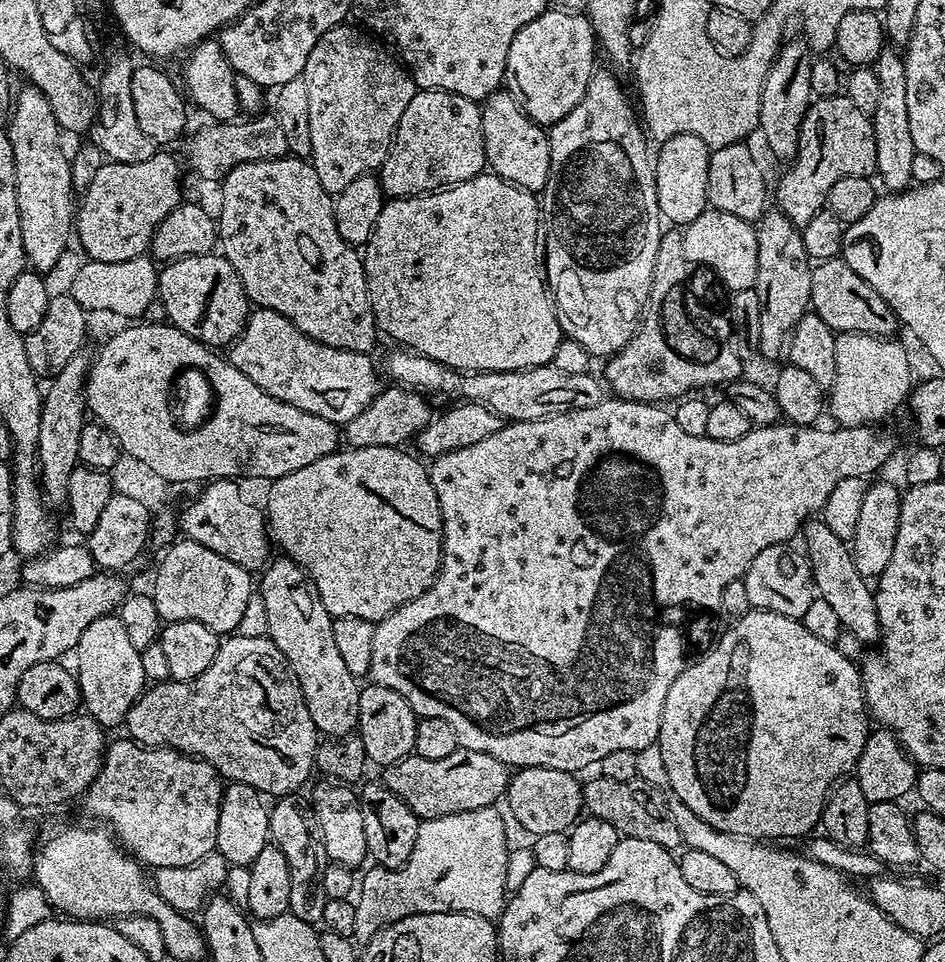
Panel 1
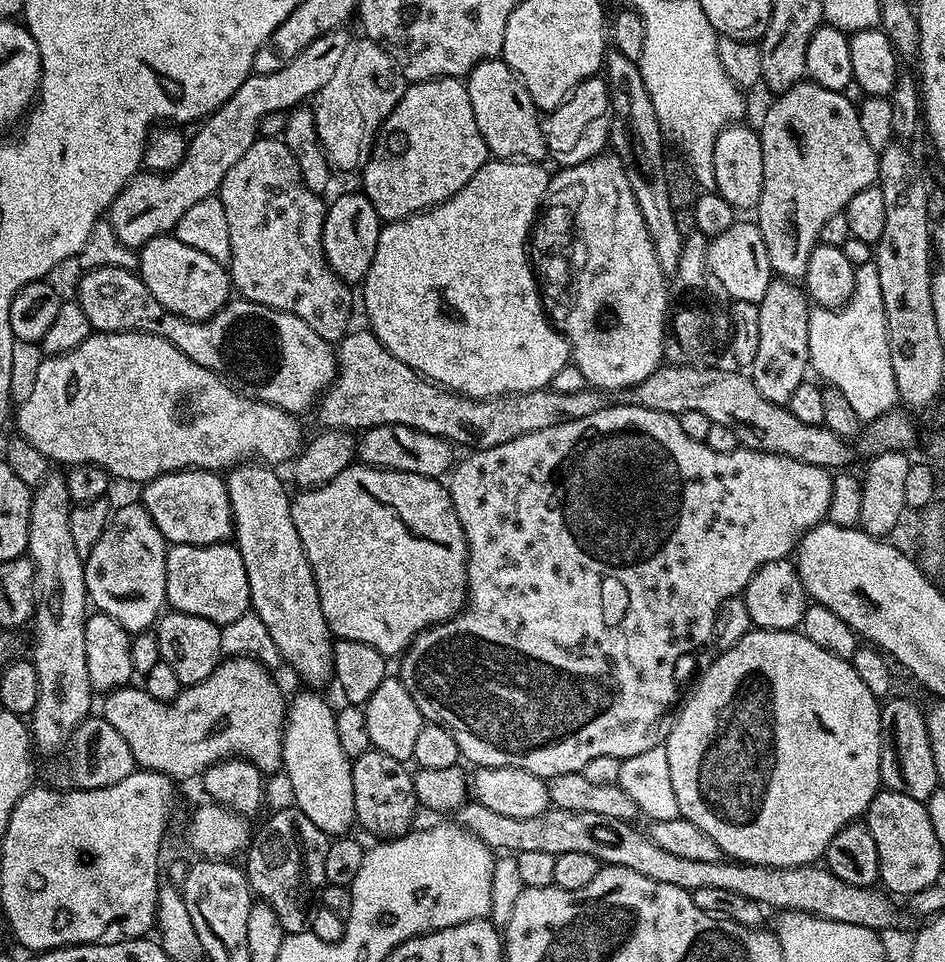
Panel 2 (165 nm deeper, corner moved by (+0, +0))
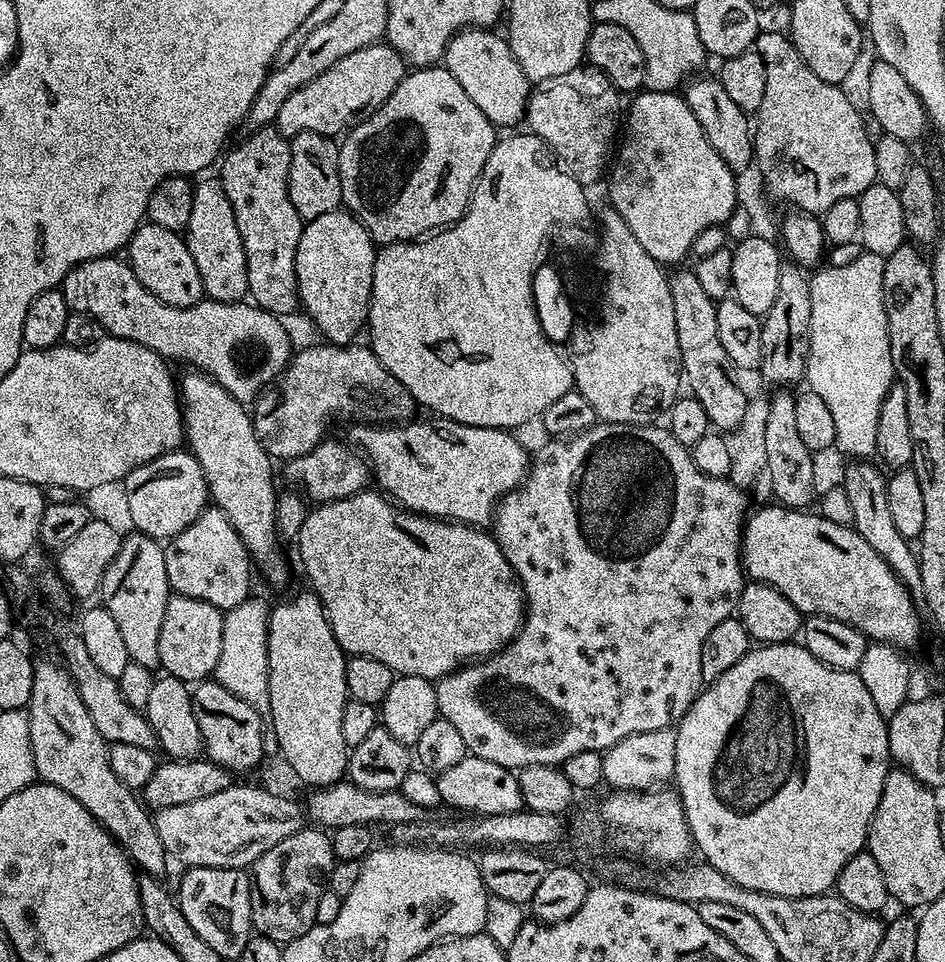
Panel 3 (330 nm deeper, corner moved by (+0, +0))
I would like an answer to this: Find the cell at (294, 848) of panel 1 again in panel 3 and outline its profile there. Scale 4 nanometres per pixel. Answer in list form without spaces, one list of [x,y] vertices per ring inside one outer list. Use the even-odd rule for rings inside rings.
[[[305,826],[298,834],[282,838],[278,846],[270,846],[250,865],[253,929],[283,946],[315,928],[318,898],[325,892],[333,863],[329,833],[316,826]]]

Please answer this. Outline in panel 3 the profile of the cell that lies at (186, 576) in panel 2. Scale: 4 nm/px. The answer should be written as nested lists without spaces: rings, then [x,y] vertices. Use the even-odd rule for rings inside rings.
[[[205,508],[182,534],[167,541],[163,549],[168,586],[175,595],[198,598],[221,610],[238,606],[238,602],[250,595],[248,587],[252,584],[254,565],[238,530],[234,530],[221,508]]]

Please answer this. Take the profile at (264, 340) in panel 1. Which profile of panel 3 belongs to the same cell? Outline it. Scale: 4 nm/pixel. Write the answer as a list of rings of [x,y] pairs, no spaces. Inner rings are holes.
[[[115,255],[103,256],[97,260],[88,260],[73,268],[64,278],[62,291],[69,309],[74,312],[85,312],[98,322],[102,322],[105,333],[117,336],[130,342],[138,342],[169,362],[185,360],[193,369],[205,372],[207,376],[213,376],[216,381],[226,389],[235,400],[249,402],[272,379],[279,377],[288,367],[288,361],[294,355],[294,347],[288,341],[288,332],[283,328],[281,317],[273,316],[271,312],[256,307],[251,302],[227,304],[217,300],[202,299],[189,308],[179,308],[164,304],[134,274],[132,265]]]

